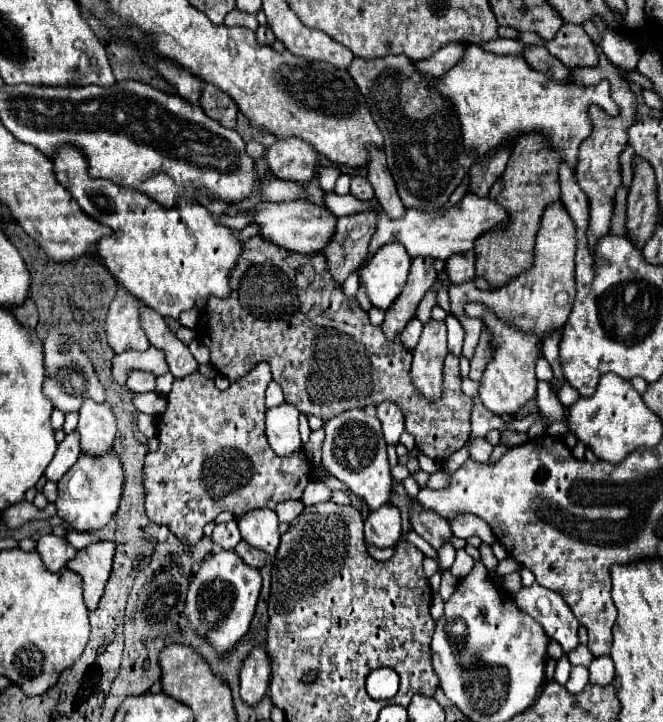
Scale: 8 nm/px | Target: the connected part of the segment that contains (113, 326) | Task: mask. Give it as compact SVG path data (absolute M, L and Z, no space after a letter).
M119 288L105 318L107 342L115 354L127 350L147 350L149 342L139 324L137 298L125 288Z

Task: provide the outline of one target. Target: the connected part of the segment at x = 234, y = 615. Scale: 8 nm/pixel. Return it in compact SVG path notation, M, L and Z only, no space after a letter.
M221 550L217 554L211 554L193 574L185 602L185 618L193 626L195 634L207 640L217 654L227 654L247 634L255 614L259 592L259 570L243 564L243 560L239 560L233 550Z

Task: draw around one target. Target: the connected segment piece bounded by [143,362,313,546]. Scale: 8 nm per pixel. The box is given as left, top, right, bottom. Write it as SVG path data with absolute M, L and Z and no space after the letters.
M259 362L249 374L245 374L243 378L239 378L237 382L233 382L227 390L219 390L215 386L215 382L209 378L209 376L203 376L199 370L195 370L193 374L189 374L187 378L181 378L181 380L173 380L173 388L171 392L165 396L167 398L167 410L157 418L157 438L159 438L159 448L155 452L149 452L145 456L145 464L143 464L143 488L145 488L145 512L147 516L157 522L157 524L165 524L183 544L197 544L201 538L203 538L203 528L205 524L213 522L217 518L219 512L223 510L229 510L233 516L245 516L247 512L251 510L257 510L257 508L269 508L269 510L275 510L277 506L273 504L279 504L279 502L285 502L285 500L301 500L301 494L307 486L307 482L311 480L311 464L309 460L305 458L303 450L295 452L295 456L289 456L289 458L279 458L271 448L269 448L269 442L265 438L265 390L271 382L271 368L267 362Z

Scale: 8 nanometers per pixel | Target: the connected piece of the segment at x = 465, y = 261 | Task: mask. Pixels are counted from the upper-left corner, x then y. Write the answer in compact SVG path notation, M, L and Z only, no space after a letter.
M459 252L459 254L453 254L451 258L445 260L445 270L449 274L449 282L451 284L461 284L461 282L467 282L467 280L473 280L475 276L475 256L473 252Z

